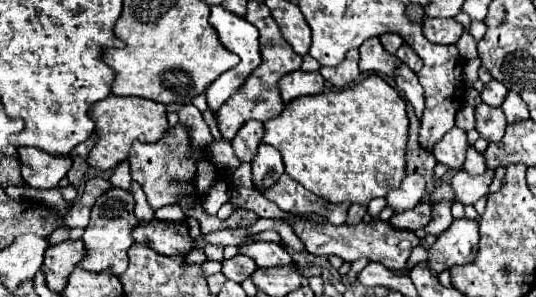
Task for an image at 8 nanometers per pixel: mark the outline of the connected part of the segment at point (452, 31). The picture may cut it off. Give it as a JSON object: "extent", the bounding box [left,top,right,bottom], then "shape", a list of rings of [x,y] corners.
{"extent":[423,17,463,45],"shape":[[[425,17],[423,33],[431,43],[439,45],[455,45],[463,35],[463,25],[455,19],[431,19]]]}

